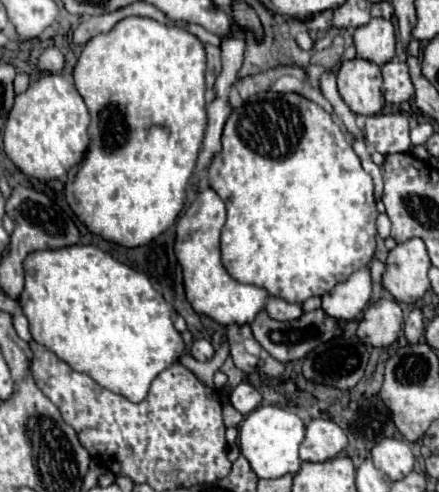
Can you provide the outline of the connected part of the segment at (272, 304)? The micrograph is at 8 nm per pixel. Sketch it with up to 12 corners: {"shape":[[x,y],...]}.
{"shape":[[270,297],[266,313],[276,321],[292,321],[302,315],[300,303]]}

